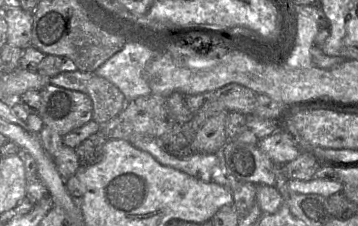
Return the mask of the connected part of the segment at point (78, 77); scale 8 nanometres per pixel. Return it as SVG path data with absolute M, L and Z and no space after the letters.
M63 72L51 77L50 83L88 95L93 104L92 120L98 124L109 122L127 105L123 93L113 83L94 72Z

